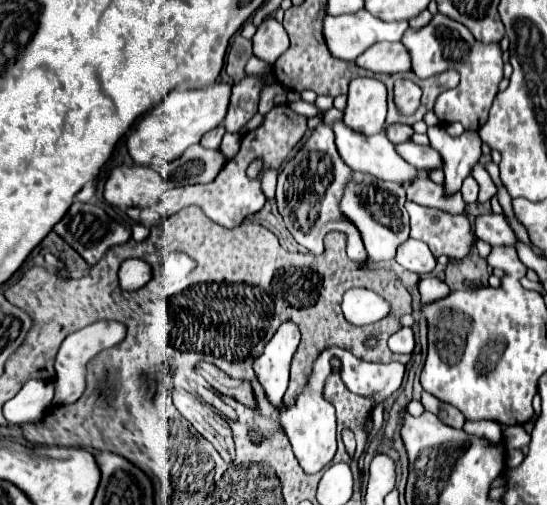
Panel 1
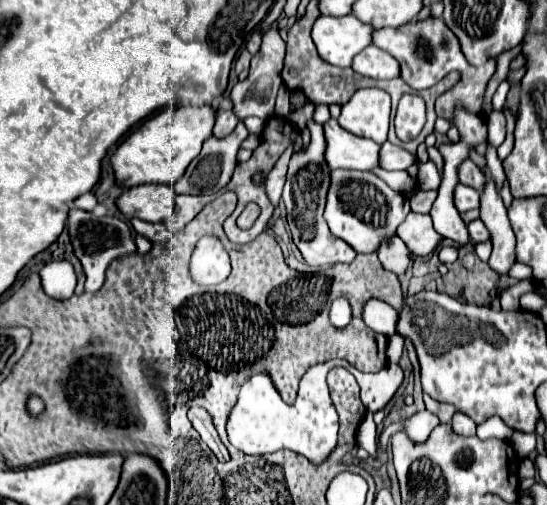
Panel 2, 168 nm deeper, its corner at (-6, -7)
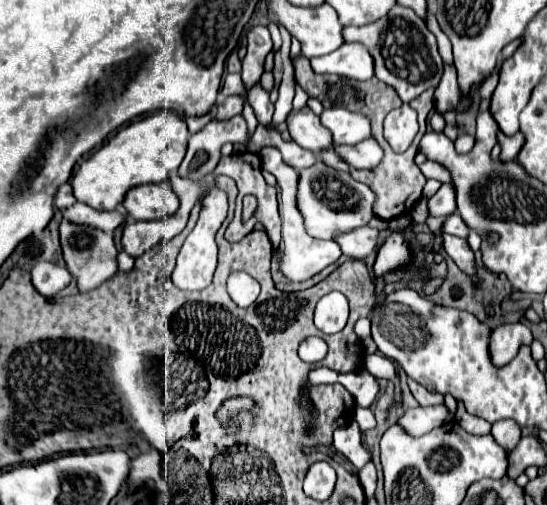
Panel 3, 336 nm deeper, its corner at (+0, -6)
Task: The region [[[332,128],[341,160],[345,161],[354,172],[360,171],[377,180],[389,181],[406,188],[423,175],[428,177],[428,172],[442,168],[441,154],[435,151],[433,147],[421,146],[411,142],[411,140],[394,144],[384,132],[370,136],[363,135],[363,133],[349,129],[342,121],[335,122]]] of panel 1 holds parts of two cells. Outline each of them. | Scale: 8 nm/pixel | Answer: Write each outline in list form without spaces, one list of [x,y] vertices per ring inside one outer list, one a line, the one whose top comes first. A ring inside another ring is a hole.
[[[342,121],[335,122],[332,128],[334,141],[338,153],[341,155],[341,160],[345,161],[354,172],[360,171],[361,173],[369,174],[369,176],[377,180],[402,185],[403,188],[406,188],[406,186],[409,186],[409,184],[421,178],[423,175],[428,177],[427,171],[417,169],[417,167],[410,165],[405,161],[404,157],[401,157],[401,155],[397,153],[396,144],[392,143],[384,132],[370,136],[363,135],[363,133],[349,129]]]
[[[411,142],[396,144],[397,153],[405,158],[405,161],[417,169],[431,172],[442,168],[442,157],[433,147],[421,146]]]

